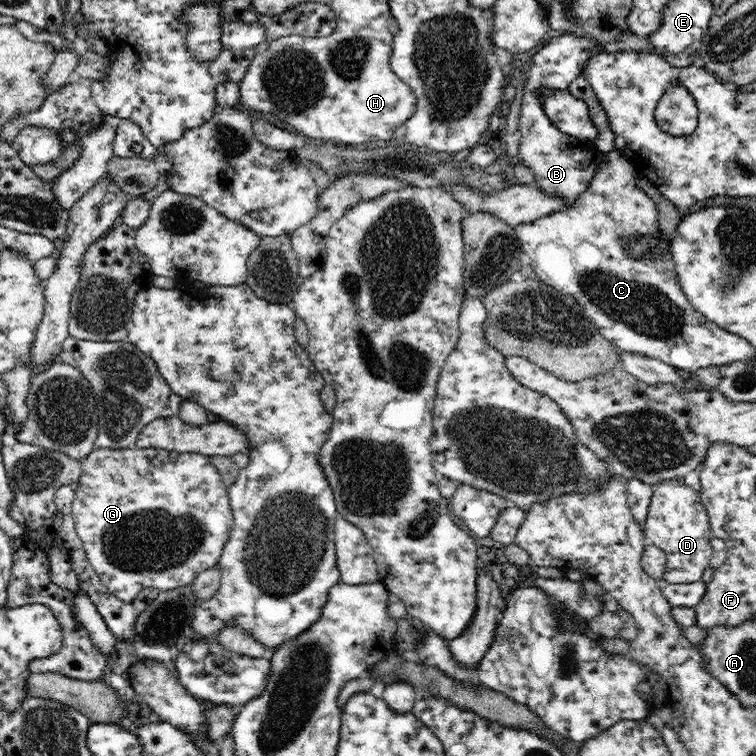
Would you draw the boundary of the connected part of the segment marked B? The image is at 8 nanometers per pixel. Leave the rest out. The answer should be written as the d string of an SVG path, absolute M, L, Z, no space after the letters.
M569 34L551 38L537 53L527 70L528 78L520 106L519 160L532 169L534 186L546 197L562 199L574 207L587 192L594 171L605 161L604 152L598 150L593 140L566 135L547 117L544 98L552 90L566 90L575 78L582 76L591 56L603 51L603 46L589 39L578 39Z

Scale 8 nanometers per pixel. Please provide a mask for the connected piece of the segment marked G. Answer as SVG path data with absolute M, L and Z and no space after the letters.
M111 447L94 448L88 457L81 462L81 474L78 481L73 486L75 489L74 500L72 501L71 513L75 522L75 529L83 542L88 560L93 569L98 573L100 580L106 585L106 588L121 601L132 602L142 591L147 588L153 588L158 591L174 590L183 588L194 582L196 576L215 564L219 564L224 545L230 538L233 525L233 512L229 503L229 492L227 484L224 484L223 476L219 470L212 465L211 458L198 451L188 451L176 453L162 449L145 448L118 448Z

